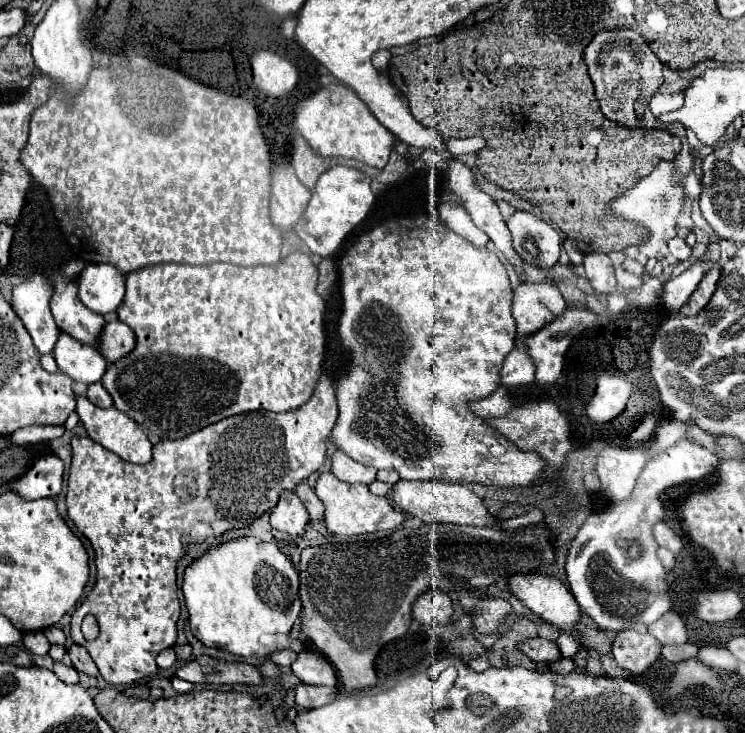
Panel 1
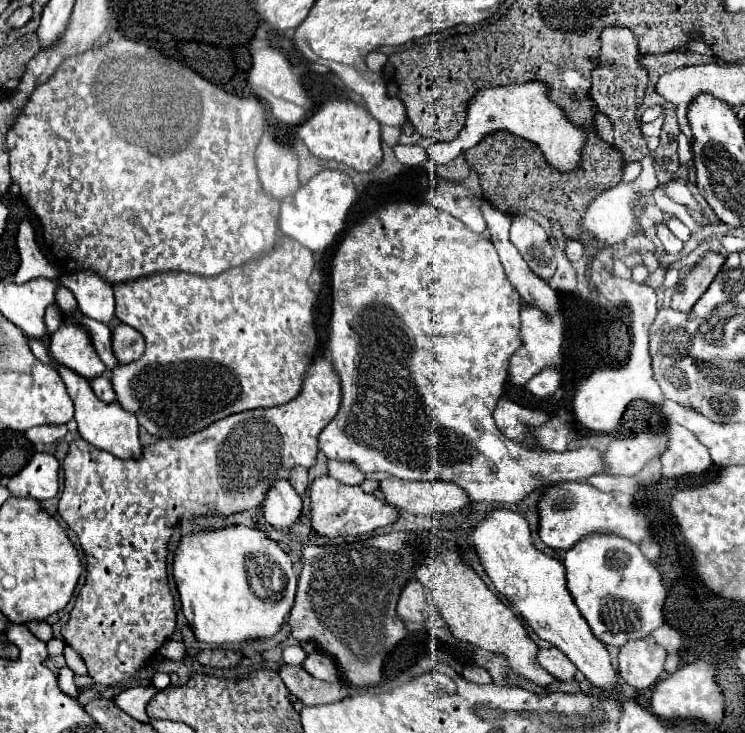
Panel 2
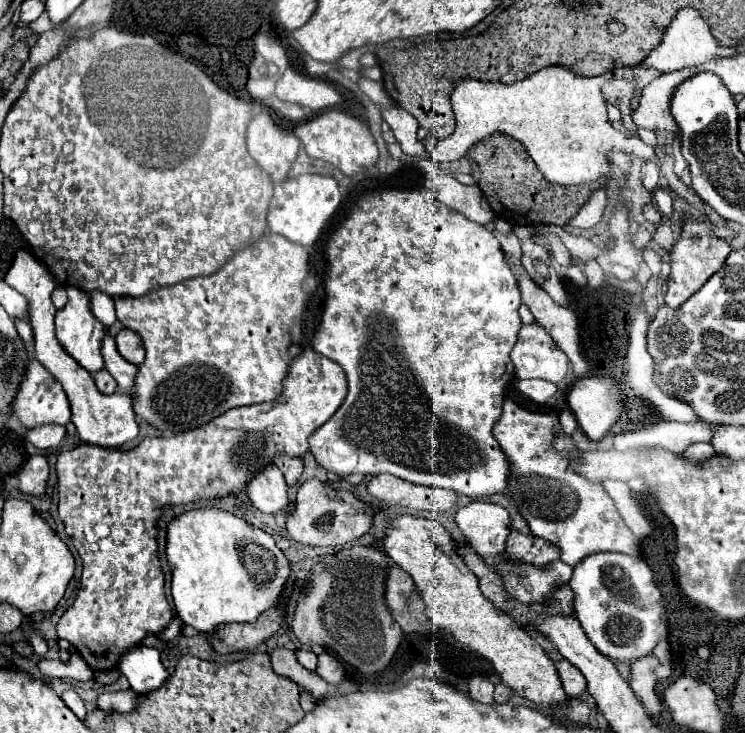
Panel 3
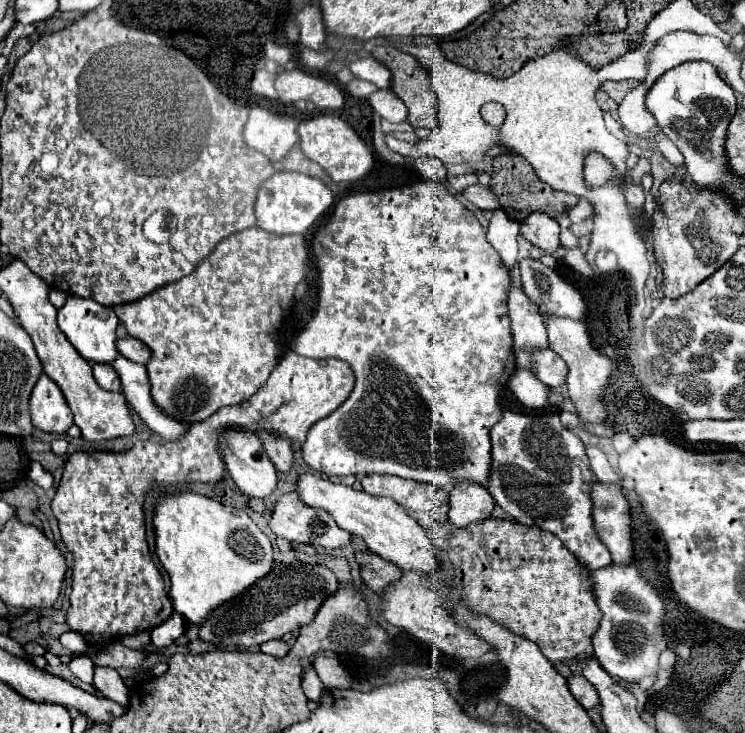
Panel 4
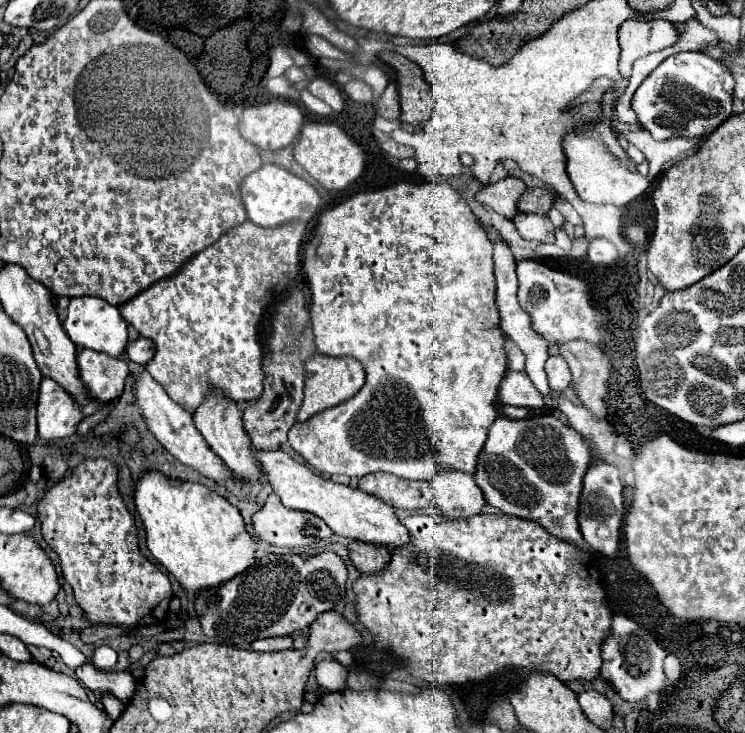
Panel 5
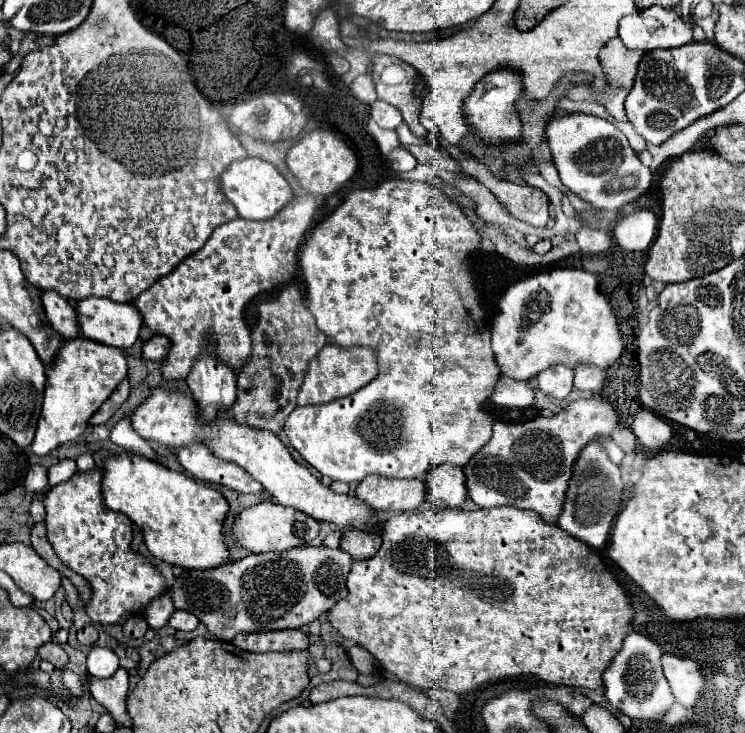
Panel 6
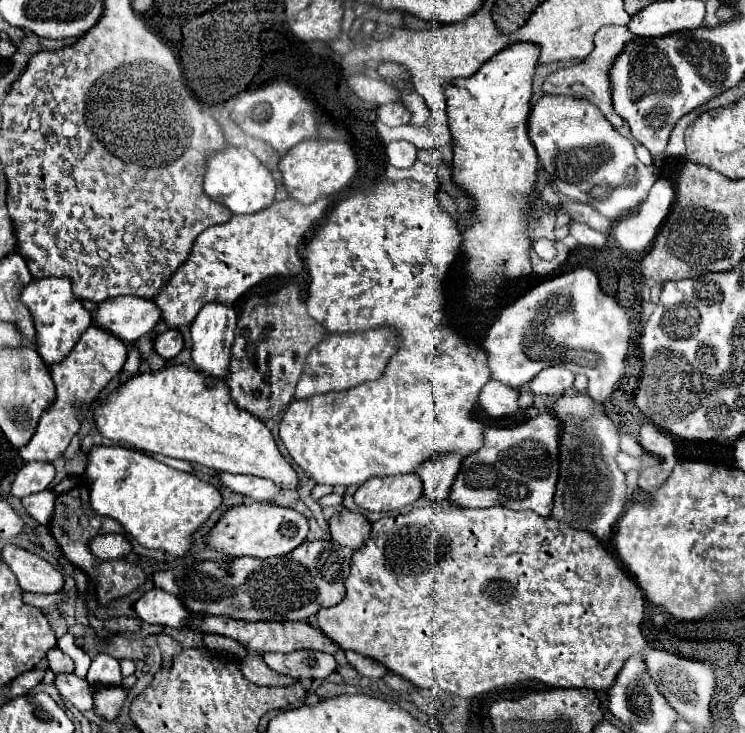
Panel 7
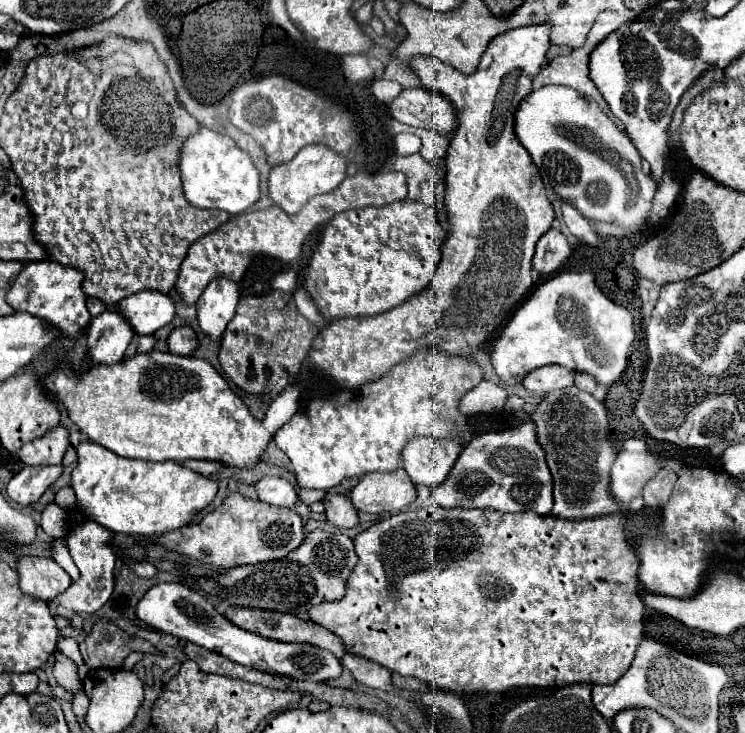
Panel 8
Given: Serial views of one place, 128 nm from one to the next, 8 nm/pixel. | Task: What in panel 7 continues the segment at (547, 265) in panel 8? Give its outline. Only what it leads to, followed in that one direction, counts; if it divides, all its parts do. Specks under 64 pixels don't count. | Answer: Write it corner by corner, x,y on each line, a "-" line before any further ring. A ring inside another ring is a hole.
538,240
538,242
534,242
534,250
536,250
536,254
538,254
540,258
544,258
544,260
552,260
552,258
556,256
554,242
550,242
550,240

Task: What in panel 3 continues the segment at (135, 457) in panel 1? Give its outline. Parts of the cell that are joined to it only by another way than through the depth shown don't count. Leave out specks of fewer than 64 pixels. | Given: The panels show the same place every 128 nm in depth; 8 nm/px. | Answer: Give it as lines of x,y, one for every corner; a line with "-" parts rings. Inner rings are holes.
18,250
12,268
6,274
6,284
16,288
18,292
24,292
30,302
30,324
34,330
34,354
36,358
44,364
44,368
62,384
70,408
72,408
72,422
78,430
78,438
86,444
94,446
104,446
104,448
118,448
124,442
130,442
138,436
138,424
136,416
132,410
132,398
124,394
114,394
114,396
104,396
98,392
94,378
90,372
84,372
80,364
76,364
64,350
60,350
60,344
54,336
54,314
56,308
50,300
50,294
54,288
60,286
60,282
52,276
52,272
28,250

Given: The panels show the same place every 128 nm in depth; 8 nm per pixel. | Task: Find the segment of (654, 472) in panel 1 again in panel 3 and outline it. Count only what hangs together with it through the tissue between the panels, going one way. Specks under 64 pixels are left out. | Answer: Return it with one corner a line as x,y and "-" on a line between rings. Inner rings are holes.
696,442
696,444
690,444
680,456
692,464
702,464
714,456
714,448
708,442
-
620,552
590,554
572,568
568,586
574,592
574,612
586,636
614,662
632,662
646,656
668,636
664,598
654,582
652,568
642,558

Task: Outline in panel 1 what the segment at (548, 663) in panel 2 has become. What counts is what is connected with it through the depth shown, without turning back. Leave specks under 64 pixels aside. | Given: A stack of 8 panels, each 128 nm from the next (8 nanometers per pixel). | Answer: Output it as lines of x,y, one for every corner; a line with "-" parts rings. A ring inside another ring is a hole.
528,638
528,640
522,640
520,642
520,650
532,658
534,662
552,662
552,660
558,660
560,658
560,650
554,642
550,640
544,640
544,638

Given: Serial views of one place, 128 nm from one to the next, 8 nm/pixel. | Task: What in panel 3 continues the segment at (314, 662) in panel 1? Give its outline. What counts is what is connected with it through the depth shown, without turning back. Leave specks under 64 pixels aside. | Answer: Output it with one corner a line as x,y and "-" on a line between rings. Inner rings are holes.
322,652
322,654
318,656
316,674
322,676
322,678
324,678
326,682
330,682
330,684
340,684
340,682
344,680
344,676
346,676
344,666
340,664
340,660
334,658
334,656
328,654
328,652

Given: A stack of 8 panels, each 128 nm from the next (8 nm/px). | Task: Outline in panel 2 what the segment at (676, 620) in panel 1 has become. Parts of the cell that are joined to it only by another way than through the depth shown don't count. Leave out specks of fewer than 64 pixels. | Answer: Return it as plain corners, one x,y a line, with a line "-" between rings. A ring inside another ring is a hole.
662,624
660,628
656,628
654,632
652,632
652,638
658,642
658,644
662,644
664,648
666,648
666,652
678,652
680,650
680,646
682,646
682,636
680,636
680,632
676,630
676,628
672,628
670,624

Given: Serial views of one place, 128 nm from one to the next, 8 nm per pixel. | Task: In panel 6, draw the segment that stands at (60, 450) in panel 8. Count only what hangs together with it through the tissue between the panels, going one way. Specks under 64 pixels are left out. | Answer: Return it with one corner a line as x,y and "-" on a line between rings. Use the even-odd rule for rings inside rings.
68,340
52,364
46,366
46,390
44,390
42,414
30,450
38,456
58,448
58,444
78,438
88,418
100,408
100,404
116,390
126,378
126,356
120,348
108,348
92,344
92,340

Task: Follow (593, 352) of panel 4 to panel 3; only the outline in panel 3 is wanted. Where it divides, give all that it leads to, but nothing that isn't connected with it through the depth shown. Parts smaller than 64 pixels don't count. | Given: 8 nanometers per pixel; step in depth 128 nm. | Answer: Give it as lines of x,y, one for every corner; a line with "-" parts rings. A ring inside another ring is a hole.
516,264
514,268
510,266
510,270
512,270
512,274
516,276
516,282
518,282
518,288
520,288
520,294
522,294
522,304
526,304
526,306
530,308
530,312
532,312
534,318
536,318
536,322
540,322
540,324
550,332
550,336
554,338
554,342
558,344
558,348
570,358
570,362
572,362
572,366
574,366
574,376
576,376
576,378
584,378
584,376
592,374
590,364
588,364
588,362
584,360
584,356
580,354
576,314
574,314
570,308
564,308
564,306
556,304
556,302
526,274
526,270
524,270
520,264

